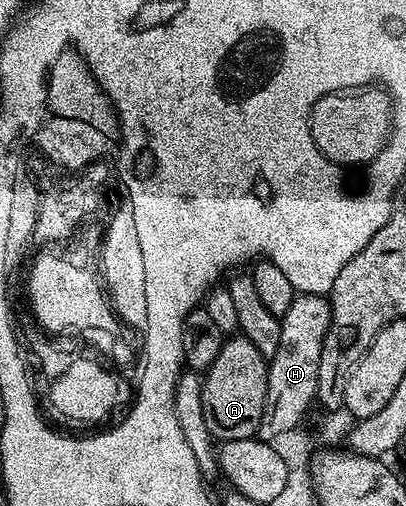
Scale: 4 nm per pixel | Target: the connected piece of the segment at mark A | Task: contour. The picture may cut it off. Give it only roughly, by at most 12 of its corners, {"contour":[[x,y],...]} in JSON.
{"contour":[[242,334],[202,376],[220,442],[251,440],[266,406],[268,360]]}

